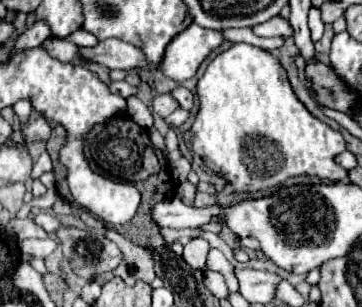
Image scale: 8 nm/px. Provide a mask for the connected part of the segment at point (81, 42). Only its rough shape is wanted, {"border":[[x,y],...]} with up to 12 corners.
{"border":[[79,29],[67,40],[79,47],[91,47],[98,43],[93,34]]}

